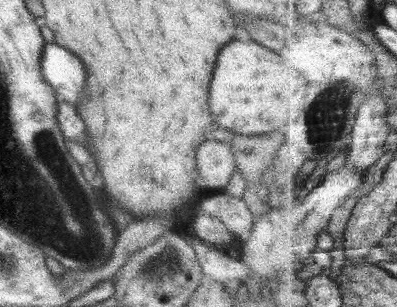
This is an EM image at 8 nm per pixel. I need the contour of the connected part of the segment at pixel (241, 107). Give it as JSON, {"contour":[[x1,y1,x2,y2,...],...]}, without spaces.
{"contour":[[227,42,213,68,209,84,209,106,213,122,235,134,263,134,277,131,281,125,296,120,301,114,307,94,307,80,295,68,281,64,281,58,255,42]]}

